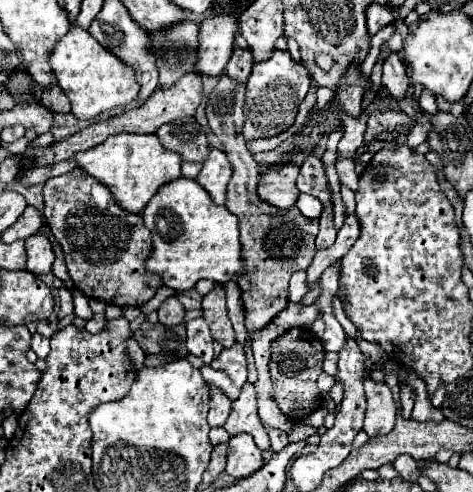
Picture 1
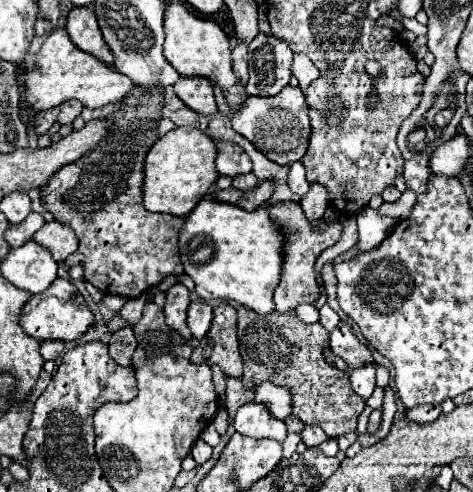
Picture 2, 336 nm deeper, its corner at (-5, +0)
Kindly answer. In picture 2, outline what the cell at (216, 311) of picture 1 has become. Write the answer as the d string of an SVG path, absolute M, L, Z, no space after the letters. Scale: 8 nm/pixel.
M219 304L213 308L213 324L193 348L191 362L219 366L225 376L241 378L243 362L237 344L237 312L233 306Z

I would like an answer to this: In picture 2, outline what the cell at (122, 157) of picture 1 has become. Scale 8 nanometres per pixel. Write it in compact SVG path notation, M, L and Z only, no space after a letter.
M183 126L167 132L153 144L151 152L147 154L147 180L143 186L143 206L151 212L165 212L175 216L187 216L199 200L211 194L213 184L219 178L215 168L217 146L215 140L209 138L205 132Z

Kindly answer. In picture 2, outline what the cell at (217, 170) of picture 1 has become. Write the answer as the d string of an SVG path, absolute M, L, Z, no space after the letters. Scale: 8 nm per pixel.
M247 174L247 176L237 176L237 178L233 178L233 186L239 188L239 190L253 190L257 184L259 184L259 182L257 182L255 174Z

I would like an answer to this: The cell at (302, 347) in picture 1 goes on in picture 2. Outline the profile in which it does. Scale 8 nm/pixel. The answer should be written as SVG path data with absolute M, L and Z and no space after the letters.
M245 306L237 308L239 348L243 356L243 388L255 390L261 382L269 380L287 388L293 394L293 416L303 424L317 424L329 438L339 438L357 430L357 418L363 412L363 400L355 396L345 372L331 368L323 356L323 342L327 330L317 324L305 324L297 318L295 310L285 314L257 314Z

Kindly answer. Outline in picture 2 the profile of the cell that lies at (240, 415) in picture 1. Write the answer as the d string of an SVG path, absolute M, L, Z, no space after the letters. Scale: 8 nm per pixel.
M249 402L237 410L235 430L251 438L273 438L283 442L287 438L287 426L283 420L275 420L265 404Z

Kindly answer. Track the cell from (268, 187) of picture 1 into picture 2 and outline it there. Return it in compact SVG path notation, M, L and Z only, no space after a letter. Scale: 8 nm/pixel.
M263 182L261 186L257 186L253 190L247 190L247 192L241 192L237 188L217 190L213 194L213 200L233 204L233 206L239 206L239 208L245 208L245 210L255 210L269 200L271 192L273 192L273 182Z

